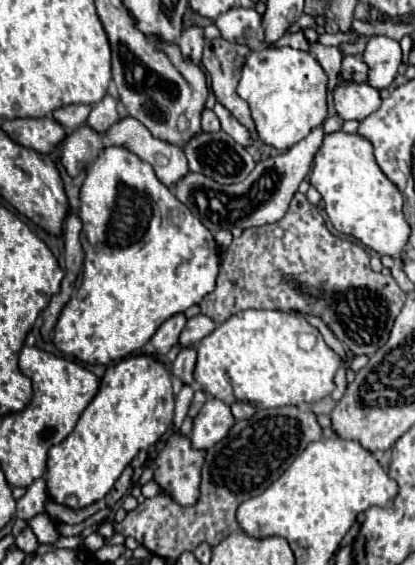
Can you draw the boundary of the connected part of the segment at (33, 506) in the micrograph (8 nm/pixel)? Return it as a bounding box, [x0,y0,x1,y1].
[16,478,48,520]

